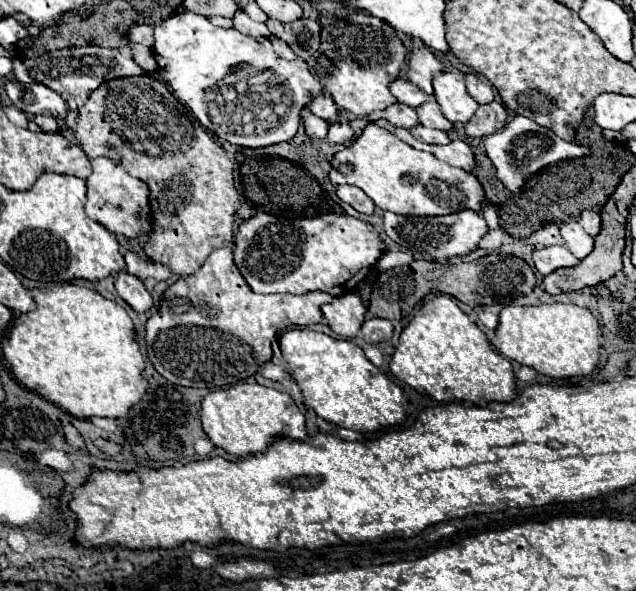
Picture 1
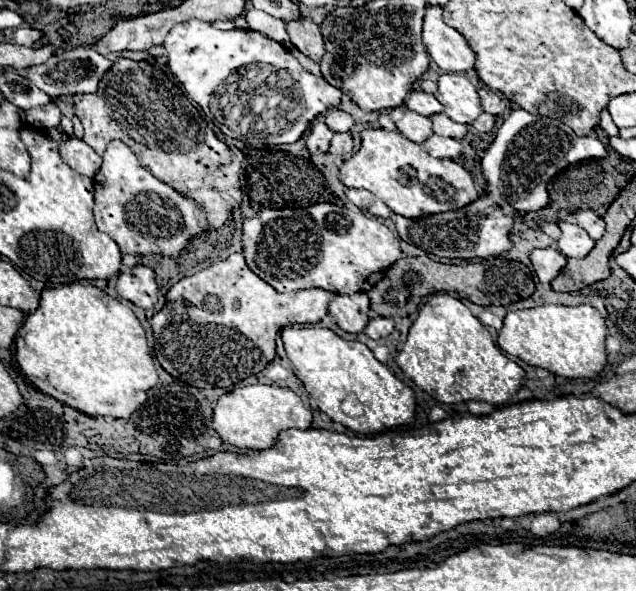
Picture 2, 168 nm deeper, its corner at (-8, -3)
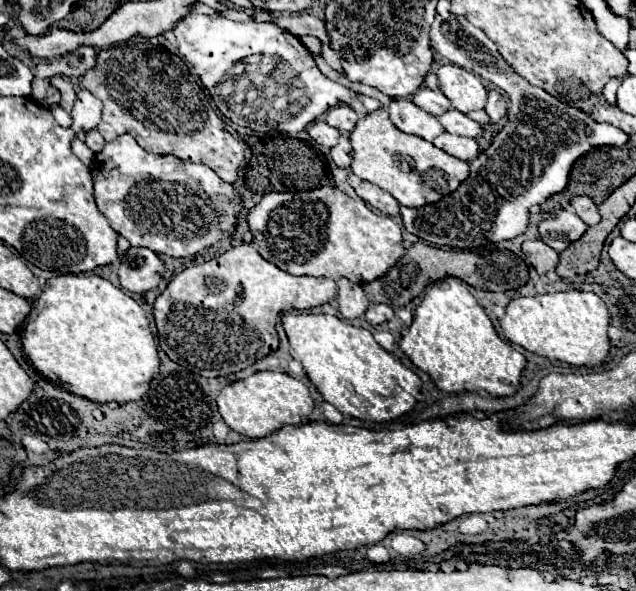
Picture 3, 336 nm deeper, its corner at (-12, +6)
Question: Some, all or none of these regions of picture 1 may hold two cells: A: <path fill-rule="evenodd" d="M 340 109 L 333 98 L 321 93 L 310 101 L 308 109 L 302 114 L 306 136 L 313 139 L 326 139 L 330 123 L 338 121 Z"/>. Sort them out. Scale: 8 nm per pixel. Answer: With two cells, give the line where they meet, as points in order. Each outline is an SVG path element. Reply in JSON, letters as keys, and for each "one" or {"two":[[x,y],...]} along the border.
{"A":{"two":[[307,109],[318,115],[329,123]]}}

